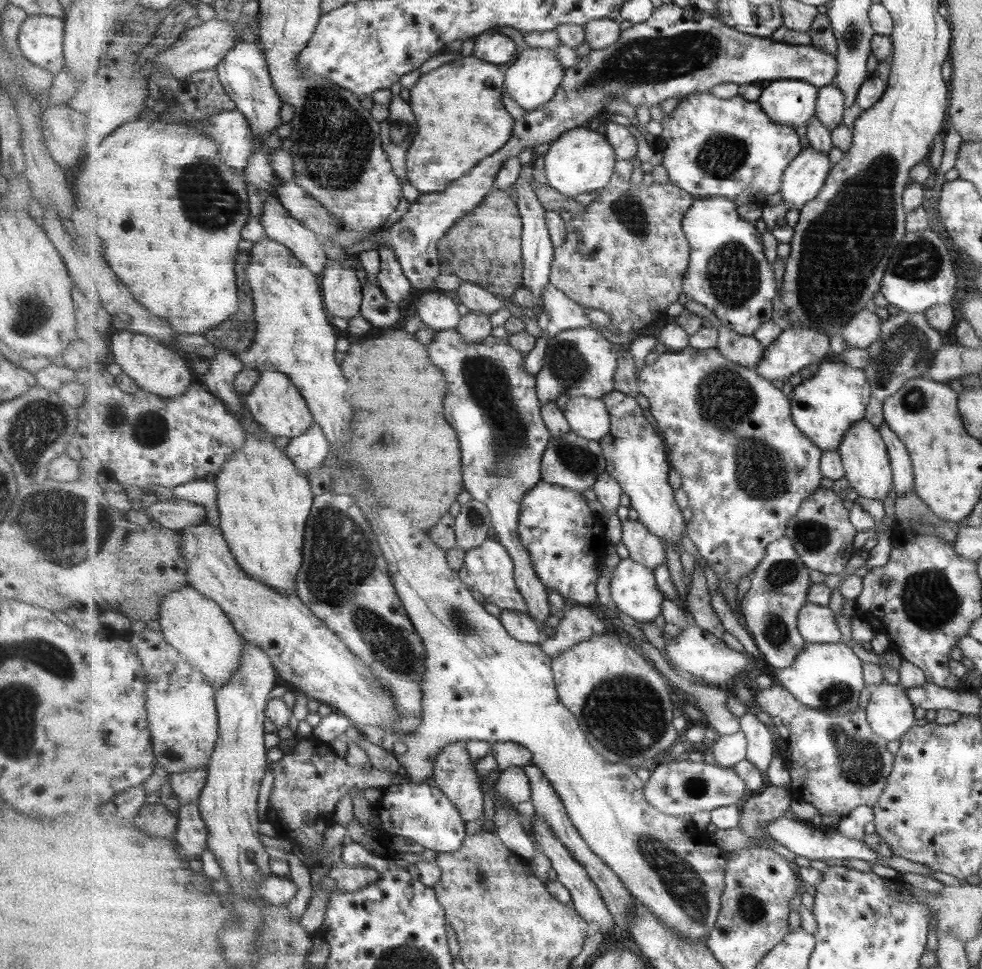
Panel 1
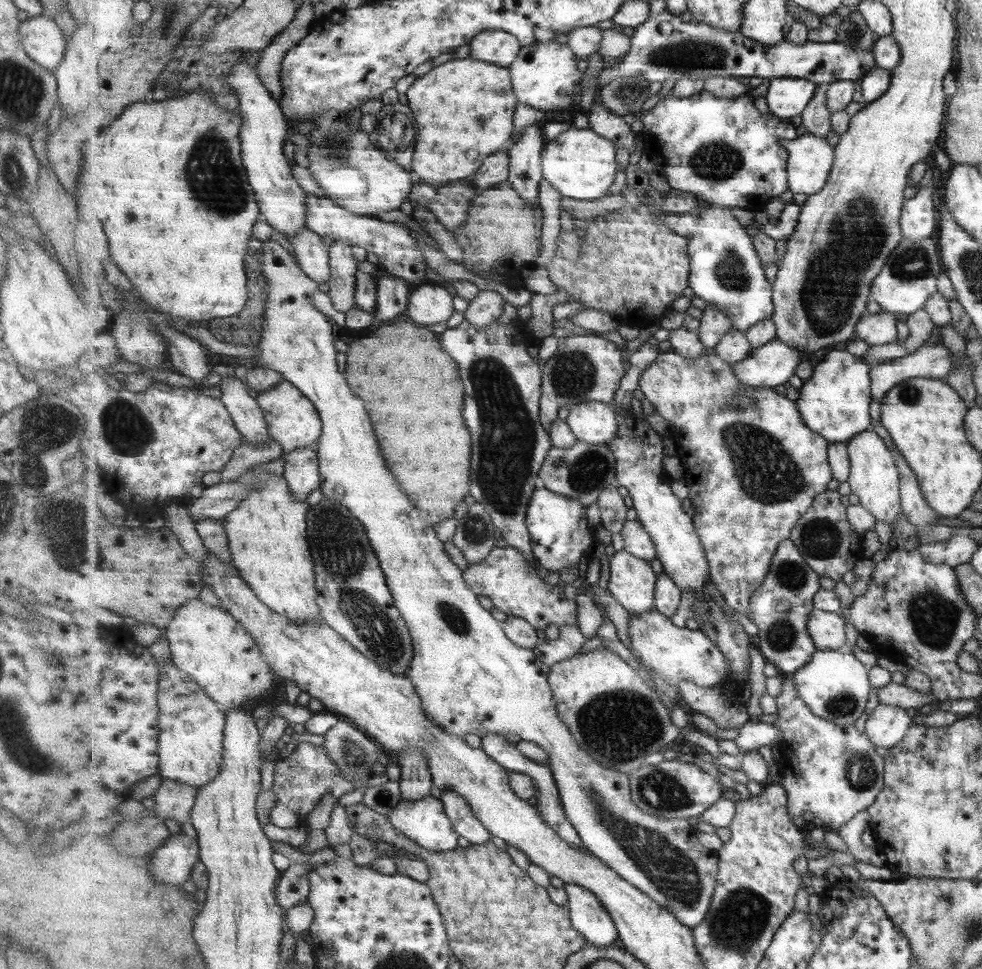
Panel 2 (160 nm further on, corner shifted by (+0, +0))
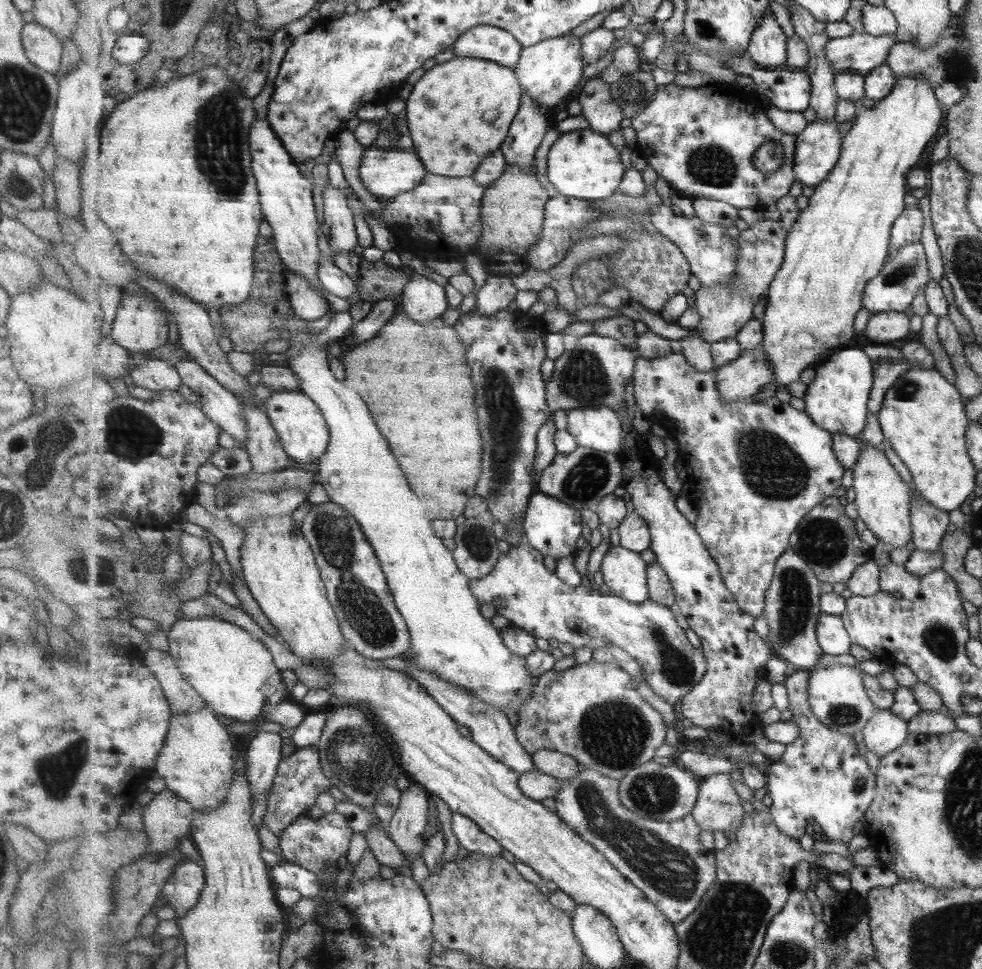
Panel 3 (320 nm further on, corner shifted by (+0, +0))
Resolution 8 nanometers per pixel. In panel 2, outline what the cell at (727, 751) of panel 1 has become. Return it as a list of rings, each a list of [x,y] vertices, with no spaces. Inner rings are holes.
[[[751,720],[740,730],[739,735],[734,739],[742,754],[756,750],[760,746],[772,746],[773,742],[782,740],[782,732],[777,723],[767,724],[767,722],[757,722]]]

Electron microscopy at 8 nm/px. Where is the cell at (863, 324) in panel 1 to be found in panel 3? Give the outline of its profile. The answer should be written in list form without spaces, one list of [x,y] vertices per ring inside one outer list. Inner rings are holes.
[[[903,312],[873,314],[863,332],[872,343],[883,345],[893,341],[906,341],[911,338],[909,319]]]

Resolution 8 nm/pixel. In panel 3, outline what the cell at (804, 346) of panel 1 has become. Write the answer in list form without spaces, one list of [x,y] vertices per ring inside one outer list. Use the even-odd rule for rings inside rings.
[[[762,345],[743,350],[737,360],[717,369],[720,395],[731,402],[748,400],[775,378]]]

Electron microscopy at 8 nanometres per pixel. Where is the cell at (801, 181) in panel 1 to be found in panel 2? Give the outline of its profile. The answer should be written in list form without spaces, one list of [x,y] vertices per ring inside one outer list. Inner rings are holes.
[[[806,132],[797,140],[781,140],[790,157],[788,162],[789,186],[791,192],[819,194],[827,185],[834,169],[835,148],[827,138]]]

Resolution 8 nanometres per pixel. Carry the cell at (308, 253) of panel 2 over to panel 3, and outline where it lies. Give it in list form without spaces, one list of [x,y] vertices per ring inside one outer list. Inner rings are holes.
[[[323,256],[320,260],[319,276],[322,286],[329,293],[351,301],[358,293],[356,282],[334,262],[333,256],[330,259]]]

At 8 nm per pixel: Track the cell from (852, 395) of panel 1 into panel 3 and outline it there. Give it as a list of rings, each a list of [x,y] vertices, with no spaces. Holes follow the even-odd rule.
[[[855,347],[842,348],[839,352],[826,358],[816,366],[816,378],[807,388],[805,397],[805,410],[811,418],[825,430],[859,437],[866,427],[870,416],[868,402],[874,386],[874,372],[876,360]]]

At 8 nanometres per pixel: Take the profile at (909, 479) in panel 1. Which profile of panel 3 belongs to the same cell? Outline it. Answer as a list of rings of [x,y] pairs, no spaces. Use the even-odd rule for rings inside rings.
[[[911,499],[912,546],[917,550],[935,552],[947,528],[948,513],[931,506],[925,499]]]

